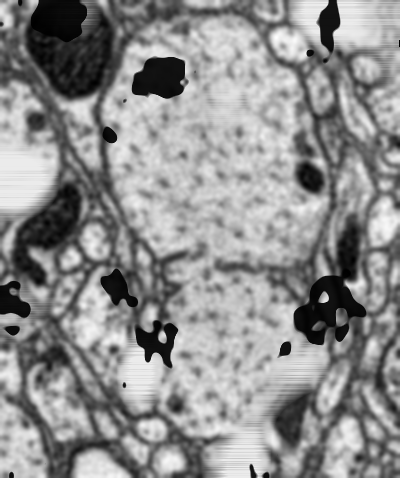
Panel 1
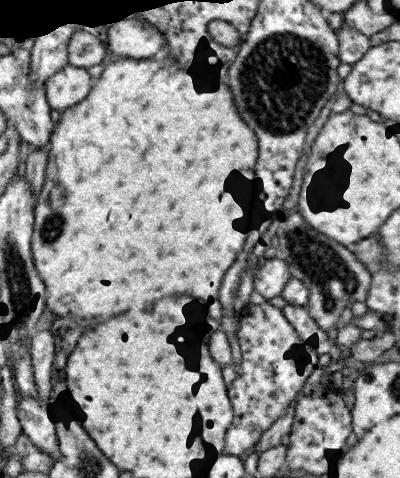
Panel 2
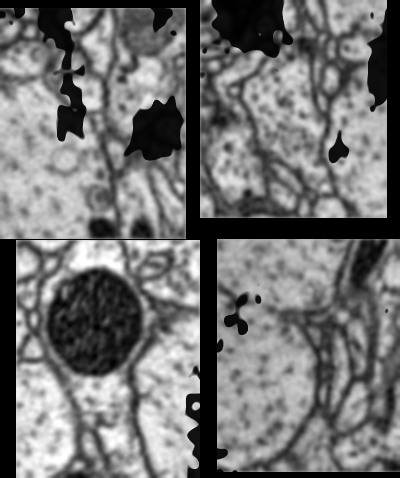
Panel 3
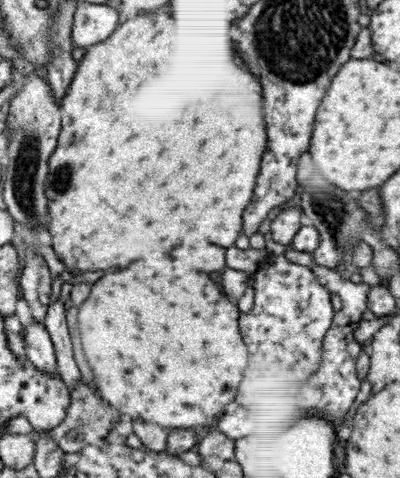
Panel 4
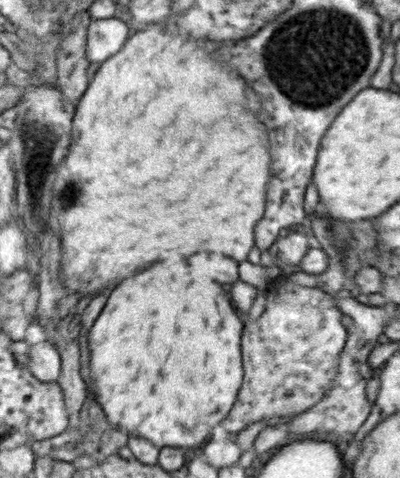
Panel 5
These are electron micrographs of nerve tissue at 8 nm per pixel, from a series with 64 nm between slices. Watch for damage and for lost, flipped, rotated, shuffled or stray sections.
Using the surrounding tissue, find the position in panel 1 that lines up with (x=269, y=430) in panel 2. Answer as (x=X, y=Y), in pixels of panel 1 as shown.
(x=108, y=395)

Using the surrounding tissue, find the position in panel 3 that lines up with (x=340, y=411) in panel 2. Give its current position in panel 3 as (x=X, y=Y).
(x=212, y=141)

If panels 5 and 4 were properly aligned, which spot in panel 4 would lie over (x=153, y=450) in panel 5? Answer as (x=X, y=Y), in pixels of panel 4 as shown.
(x=160, y=434)

